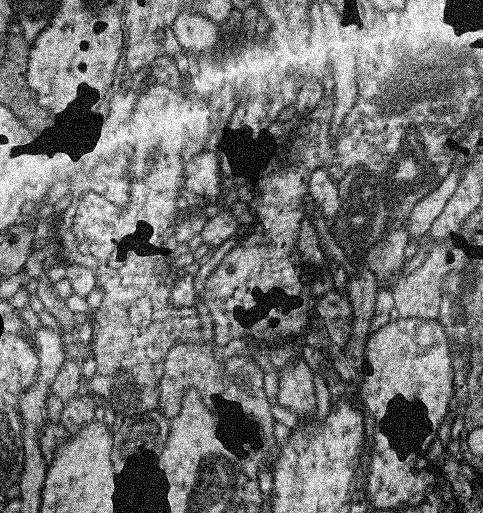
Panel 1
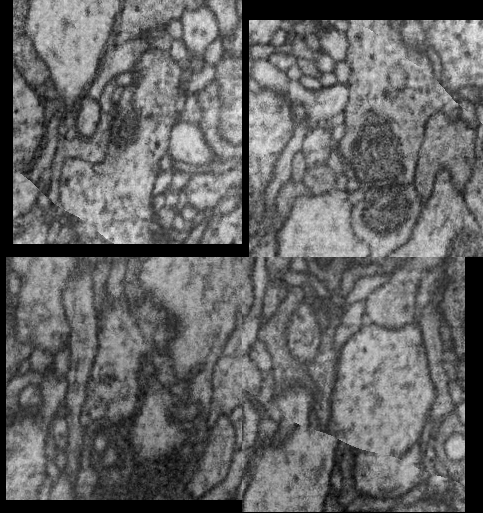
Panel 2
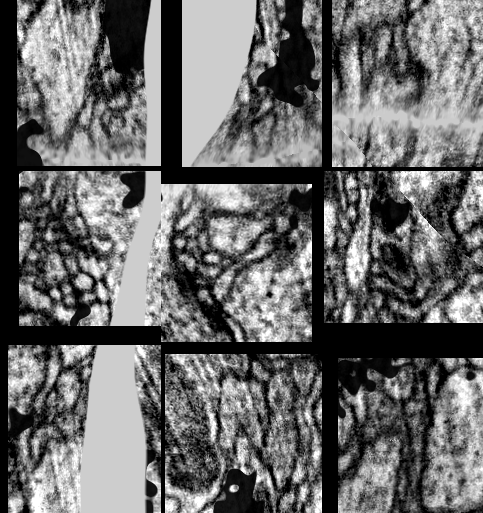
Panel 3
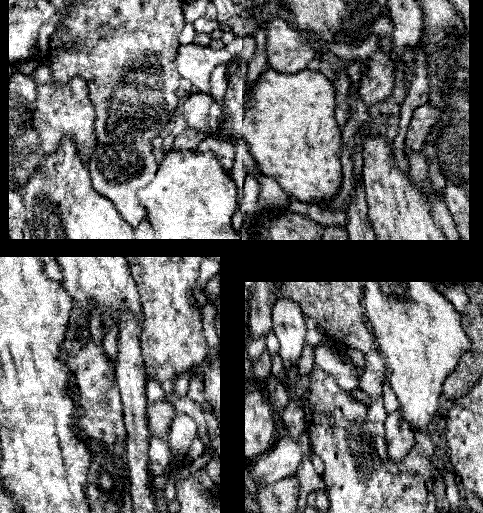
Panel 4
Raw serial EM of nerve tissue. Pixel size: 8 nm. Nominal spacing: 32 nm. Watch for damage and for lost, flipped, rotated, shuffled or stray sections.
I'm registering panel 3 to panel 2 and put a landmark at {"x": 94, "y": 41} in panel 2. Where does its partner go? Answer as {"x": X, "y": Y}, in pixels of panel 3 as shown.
{"x": 82, "y": 66}

